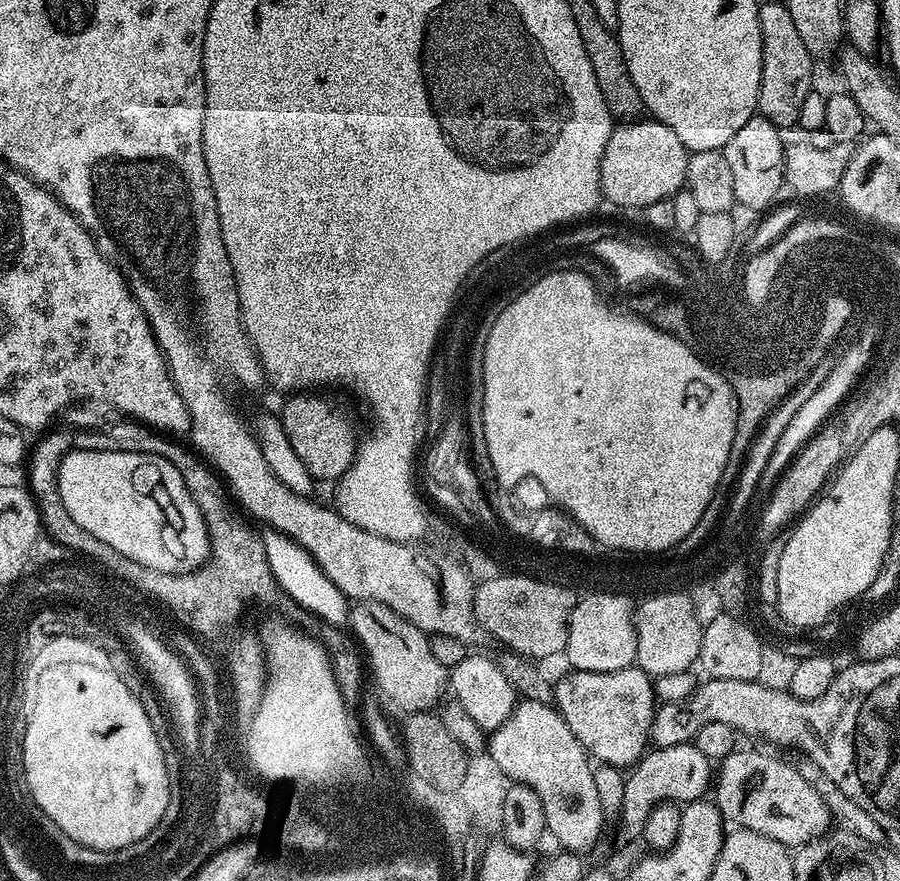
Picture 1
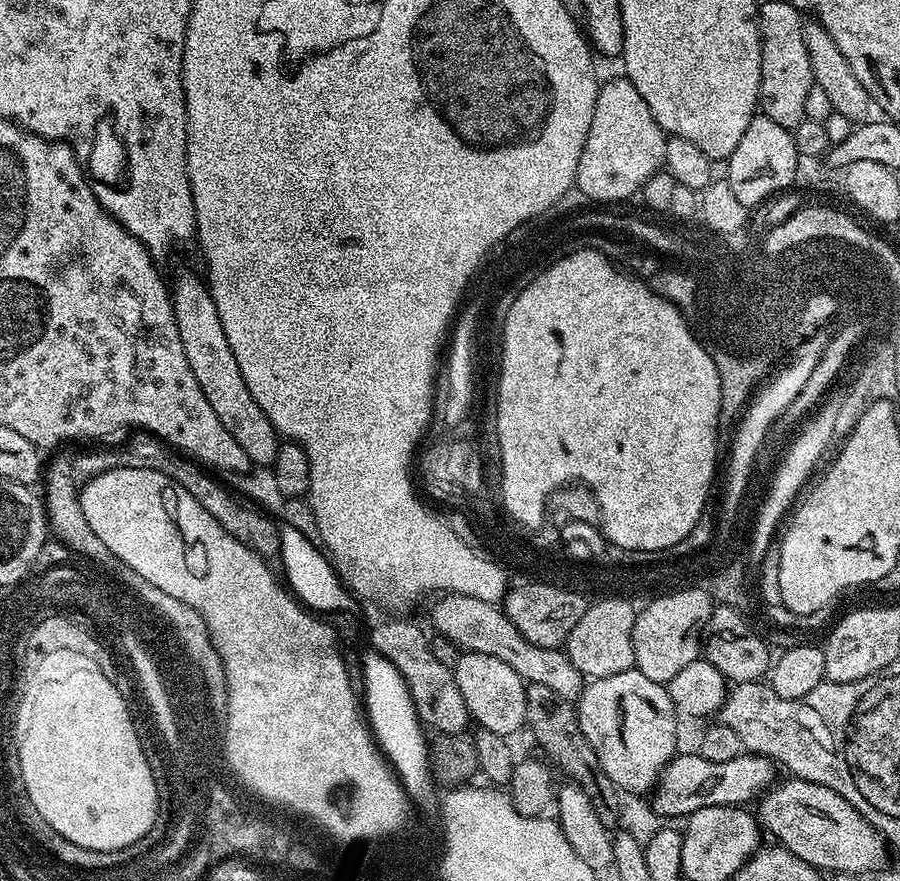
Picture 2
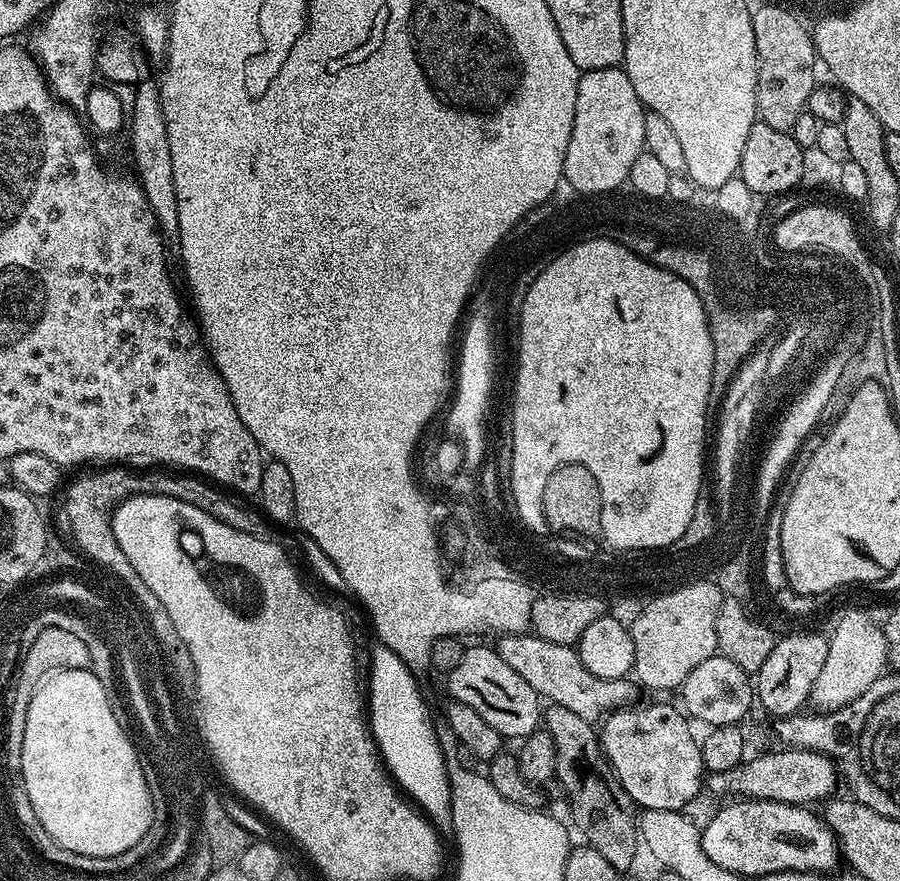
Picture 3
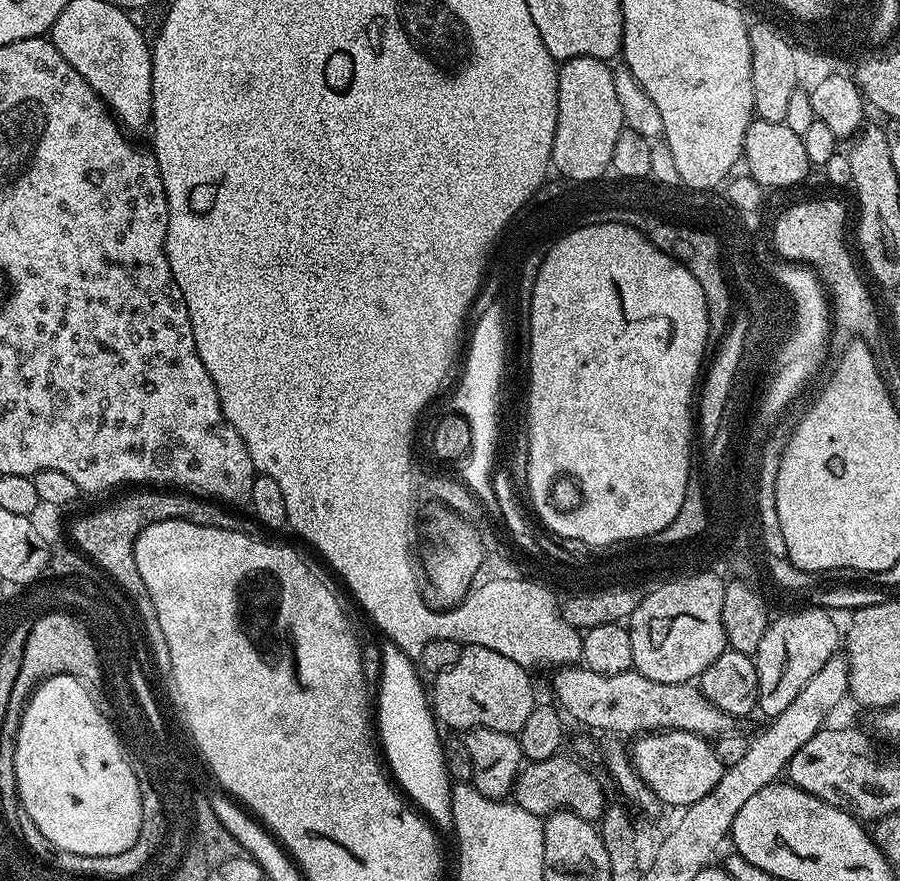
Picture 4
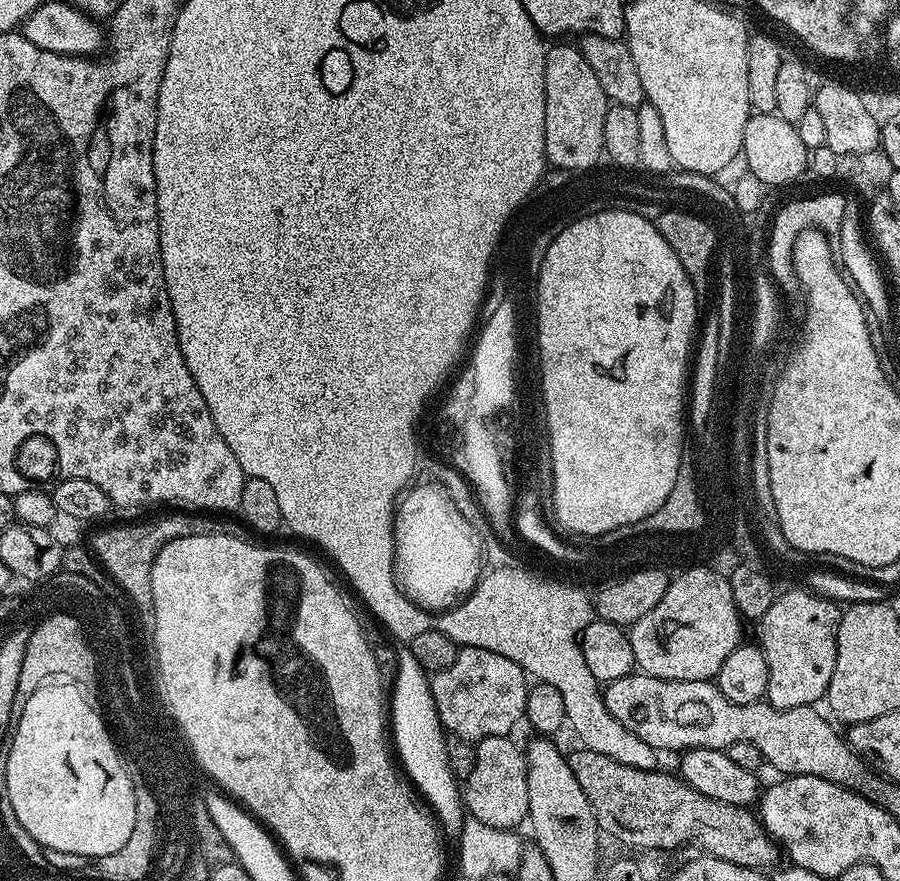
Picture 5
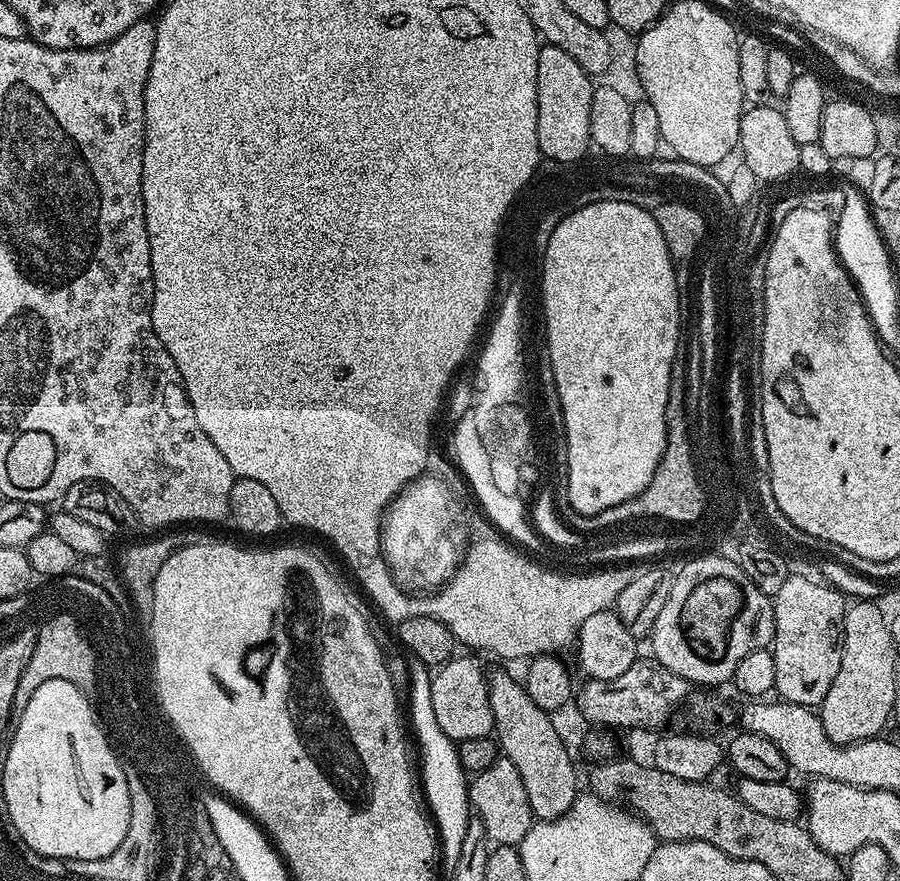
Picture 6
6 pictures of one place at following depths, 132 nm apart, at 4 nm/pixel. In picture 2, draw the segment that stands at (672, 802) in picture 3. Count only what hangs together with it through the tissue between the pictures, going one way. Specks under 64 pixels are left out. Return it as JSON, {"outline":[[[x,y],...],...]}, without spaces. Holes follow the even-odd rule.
{"outline":[[[635,667],[622,674],[610,674],[601,680],[585,683],[583,692],[575,701],[578,726],[582,726],[582,734],[586,734],[586,742],[594,746],[594,754],[598,754],[598,762],[610,778],[610,782],[622,791],[639,794],[647,793],[656,787],[660,772],[677,755],[676,720],[678,713],[674,702],[670,702],[667,687],[658,682],[650,682],[646,674],[636,671]]]}

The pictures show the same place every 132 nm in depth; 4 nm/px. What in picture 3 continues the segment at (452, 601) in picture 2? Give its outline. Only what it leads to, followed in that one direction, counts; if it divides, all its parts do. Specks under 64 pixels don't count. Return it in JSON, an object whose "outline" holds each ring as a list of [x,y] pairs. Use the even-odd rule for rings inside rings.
{"outline":[[[504,634],[497,640],[494,647],[502,662],[509,664],[548,704],[566,706],[578,718],[600,722],[609,712],[637,703],[637,685],[631,679],[611,680],[590,674],[573,645],[550,642],[535,634]]]}

